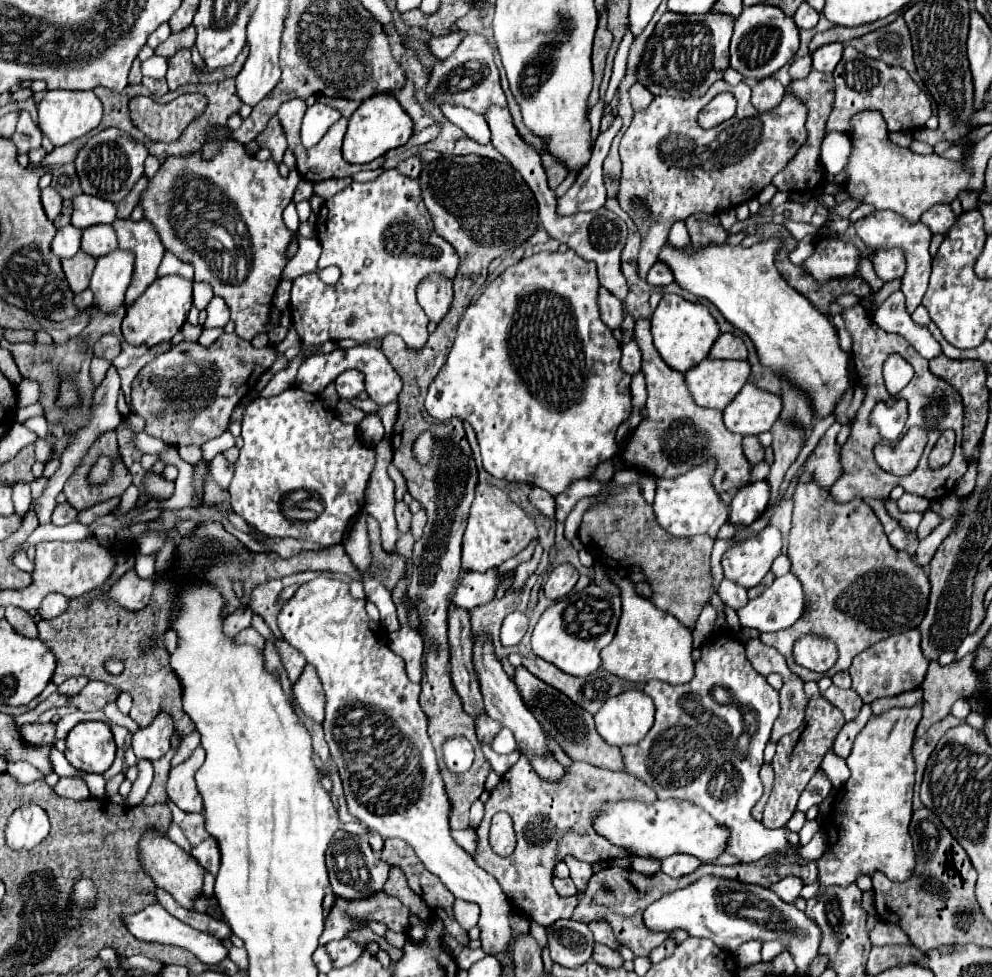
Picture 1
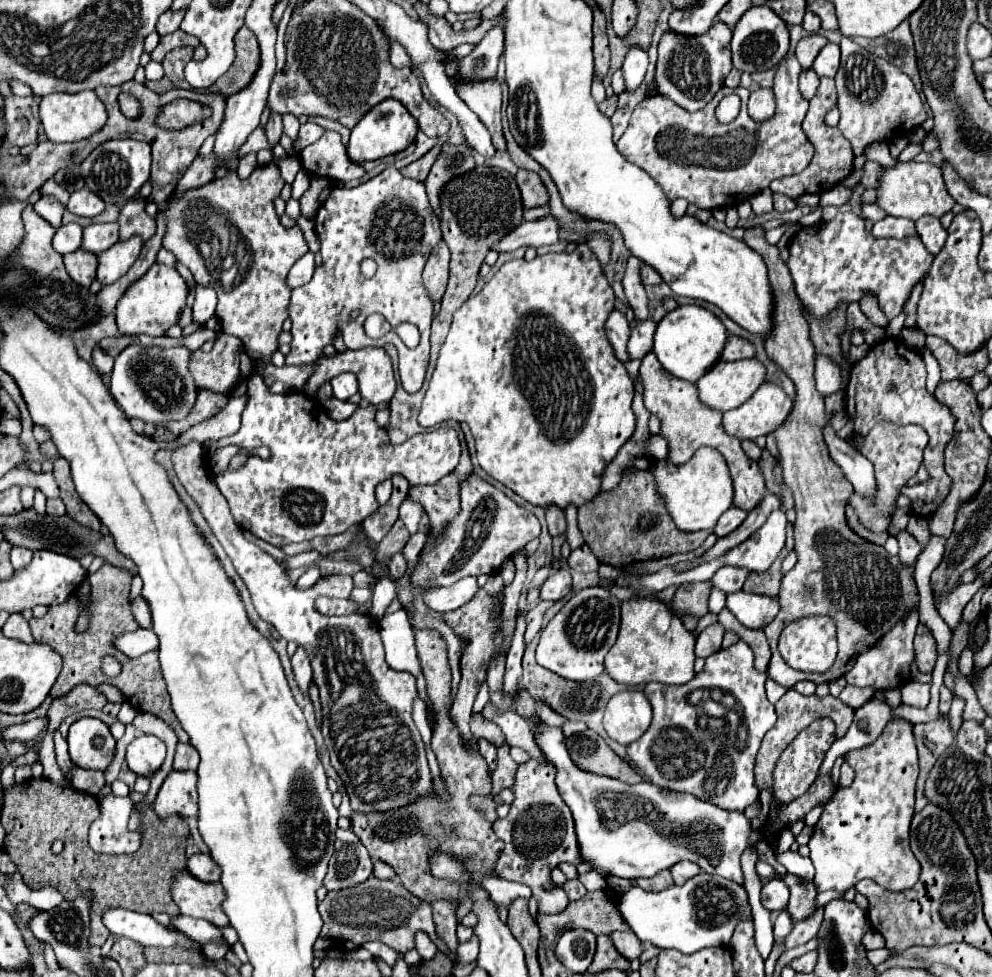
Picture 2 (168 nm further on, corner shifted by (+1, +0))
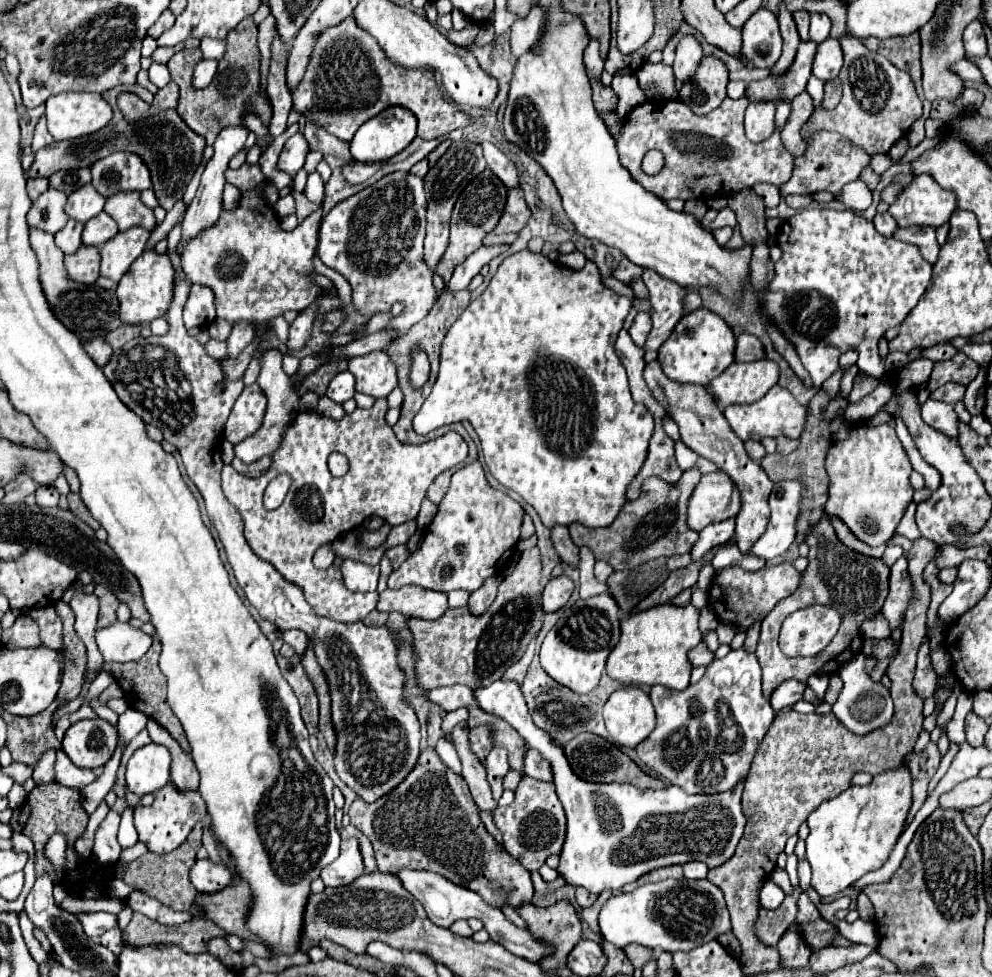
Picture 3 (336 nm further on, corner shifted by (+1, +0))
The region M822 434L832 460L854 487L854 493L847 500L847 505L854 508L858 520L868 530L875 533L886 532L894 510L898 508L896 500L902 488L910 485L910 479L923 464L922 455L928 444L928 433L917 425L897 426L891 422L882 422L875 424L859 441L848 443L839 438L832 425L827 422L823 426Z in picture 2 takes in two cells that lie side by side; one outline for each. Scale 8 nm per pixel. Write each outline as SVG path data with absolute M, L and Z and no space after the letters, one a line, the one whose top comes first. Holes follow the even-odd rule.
M829 422L823 426L822 434L832 460L842 469L854 491L865 497L873 497L876 490L873 464L860 451L852 448L847 440L839 438Z
M882 422L875 424L859 441L850 442L850 446L856 451L860 451L860 454L863 454L873 464L875 470L876 490L873 497L865 497L854 491L847 500L847 505L854 508L858 520L868 530L875 533L888 530L894 510L898 508L896 500L898 500L902 488L910 485L910 479L916 475L916 471L923 464L922 455L928 440L928 433L921 426L897 426L891 422Z

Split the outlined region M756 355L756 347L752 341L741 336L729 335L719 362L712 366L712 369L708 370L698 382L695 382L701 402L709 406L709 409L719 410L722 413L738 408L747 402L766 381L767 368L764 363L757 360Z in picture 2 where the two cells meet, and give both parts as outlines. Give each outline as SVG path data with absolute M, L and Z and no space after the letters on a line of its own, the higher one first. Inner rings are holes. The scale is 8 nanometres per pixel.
M729 335L721 359L725 362L737 362L737 360L754 358L756 355L756 347L752 341L741 338L741 336Z
M756 357L737 360L737 362L725 362L719 359L719 362L712 366L711 370L708 370L698 382L695 382L695 386L697 386L697 393L704 405L723 413L747 402L760 385L766 381L766 375L766 366Z

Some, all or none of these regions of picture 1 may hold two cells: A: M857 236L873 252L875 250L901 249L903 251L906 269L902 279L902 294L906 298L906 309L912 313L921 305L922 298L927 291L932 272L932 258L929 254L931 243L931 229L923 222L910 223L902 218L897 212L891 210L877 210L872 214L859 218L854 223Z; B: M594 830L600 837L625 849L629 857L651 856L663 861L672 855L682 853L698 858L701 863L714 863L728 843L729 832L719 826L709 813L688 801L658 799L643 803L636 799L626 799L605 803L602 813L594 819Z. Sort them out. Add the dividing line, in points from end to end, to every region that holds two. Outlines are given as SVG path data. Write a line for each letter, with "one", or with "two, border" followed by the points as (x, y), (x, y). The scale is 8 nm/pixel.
A: one
B: one

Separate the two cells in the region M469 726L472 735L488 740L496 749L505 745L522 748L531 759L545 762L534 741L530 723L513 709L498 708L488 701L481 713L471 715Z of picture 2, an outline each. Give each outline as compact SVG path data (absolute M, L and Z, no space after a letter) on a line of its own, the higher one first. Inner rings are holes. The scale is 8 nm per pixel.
M488 701L482 710L484 719L494 722L505 734L508 747L522 748L528 752L531 759L545 762L542 752L538 749L531 725L513 709L498 708L496 704Z
M482 713L471 715L469 724L472 735L477 739L484 738L498 749L501 746L507 745L505 734L502 733L500 727L494 722L483 718Z

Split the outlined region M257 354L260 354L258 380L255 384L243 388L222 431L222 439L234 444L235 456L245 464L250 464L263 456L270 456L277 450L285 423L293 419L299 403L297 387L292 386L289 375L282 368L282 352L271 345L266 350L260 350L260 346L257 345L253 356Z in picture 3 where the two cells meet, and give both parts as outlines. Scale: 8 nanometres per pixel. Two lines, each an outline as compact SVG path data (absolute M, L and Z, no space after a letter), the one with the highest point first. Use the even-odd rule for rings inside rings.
M257 345L254 350L253 356L260 354L260 375L258 376L258 386L264 391L264 395L267 398L267 413L264 416L263 425L255 432L252 437L248 437L242 442L234 445L234 454L241 462L250 464L263 456L270 456L273 451L277 450L279 442L281 440L281 433L285 428L285 423L288 423L293 419L298 411L299 394L297 387L293 387L290 382L289 375L284 372L282 368L283 355L280 350L273 348L269 345L266 350L260 350L260 346Z
M258 383L247 385L238 396L226 425L222 439L238 444L257 432L267 413L267 398Z

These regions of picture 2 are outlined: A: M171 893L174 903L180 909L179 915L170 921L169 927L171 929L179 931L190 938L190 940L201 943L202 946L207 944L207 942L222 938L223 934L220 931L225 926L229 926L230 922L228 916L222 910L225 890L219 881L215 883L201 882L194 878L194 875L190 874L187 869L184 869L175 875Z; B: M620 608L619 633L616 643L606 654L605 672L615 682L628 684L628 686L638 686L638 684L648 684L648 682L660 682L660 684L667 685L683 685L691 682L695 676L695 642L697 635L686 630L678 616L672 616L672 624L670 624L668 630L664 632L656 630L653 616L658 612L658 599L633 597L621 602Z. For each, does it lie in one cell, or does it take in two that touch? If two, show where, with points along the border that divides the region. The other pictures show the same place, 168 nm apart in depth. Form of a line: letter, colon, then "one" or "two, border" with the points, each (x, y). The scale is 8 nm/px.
A: two, border (179, 915), (203, 918), (221, 928)
B: one

